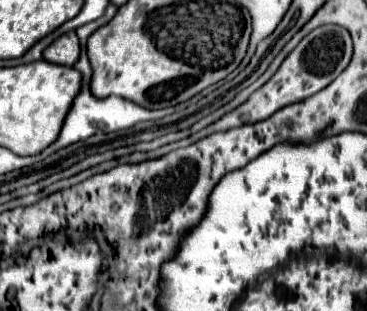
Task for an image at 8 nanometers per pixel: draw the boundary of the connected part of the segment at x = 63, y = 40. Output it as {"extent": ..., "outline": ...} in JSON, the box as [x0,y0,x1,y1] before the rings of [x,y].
{"extent":[43,32,81,66],"outline":[[[67,32],[61,38],[57,38],[43,54],[43,58],[47,62],[53,64],[63,64],[63,66],[73,66],[79,60],[81,54],[81,46],[79,46],[79,38],[75,32]]]}

